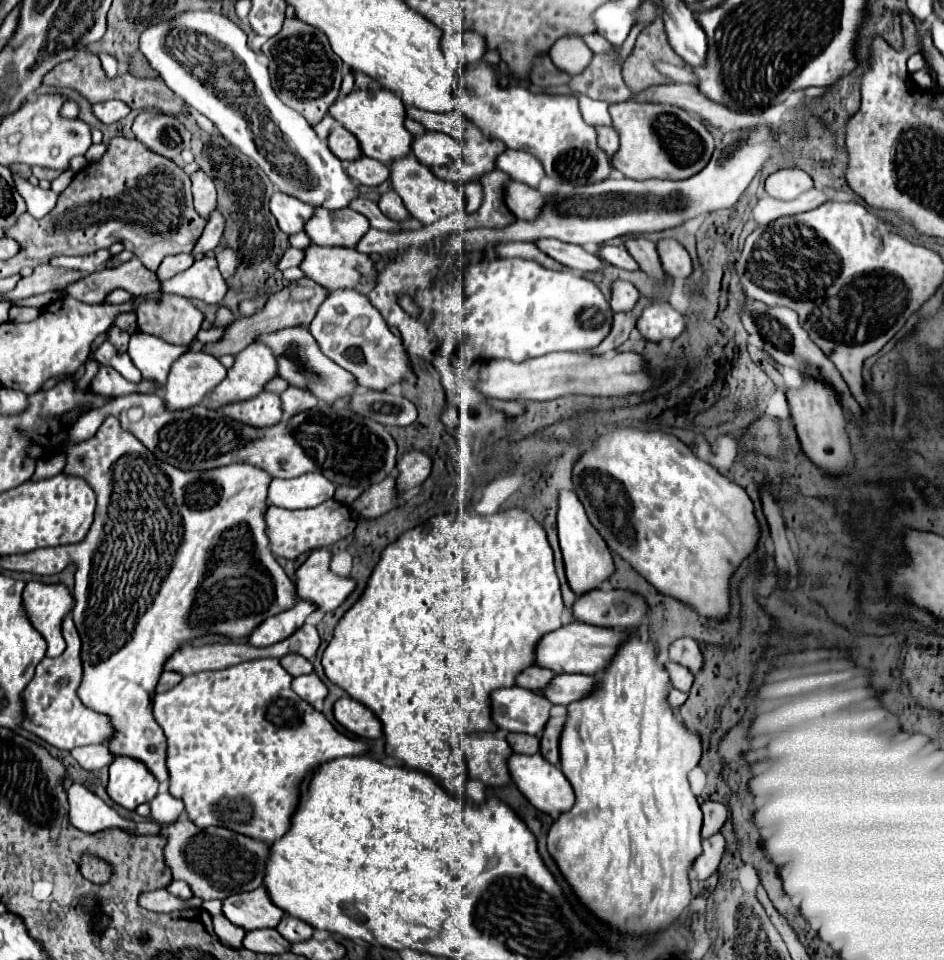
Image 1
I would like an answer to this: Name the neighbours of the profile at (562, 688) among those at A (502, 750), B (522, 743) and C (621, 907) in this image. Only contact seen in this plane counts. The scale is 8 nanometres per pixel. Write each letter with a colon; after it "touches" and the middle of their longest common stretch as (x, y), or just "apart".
A: apart
B: apart
C: touches (583, 695)

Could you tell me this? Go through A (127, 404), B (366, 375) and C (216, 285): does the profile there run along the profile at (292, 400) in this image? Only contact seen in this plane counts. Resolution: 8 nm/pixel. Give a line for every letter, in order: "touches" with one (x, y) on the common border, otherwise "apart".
A: touches (301, 411)
B: apart
C: apart

